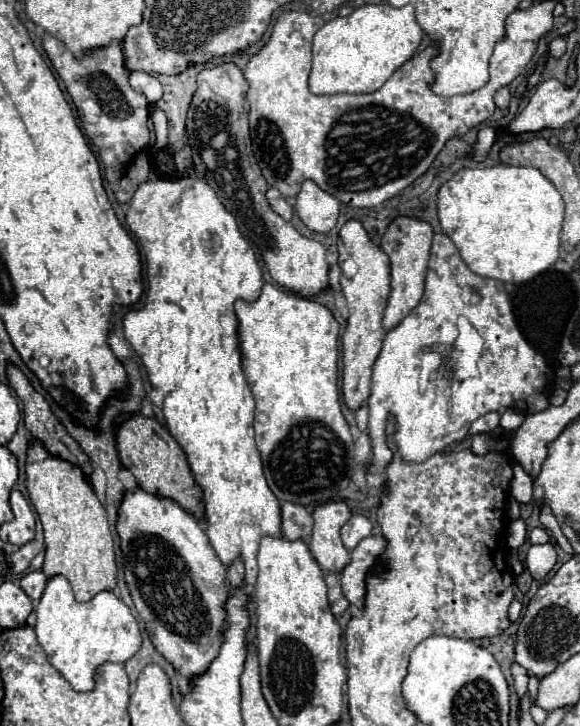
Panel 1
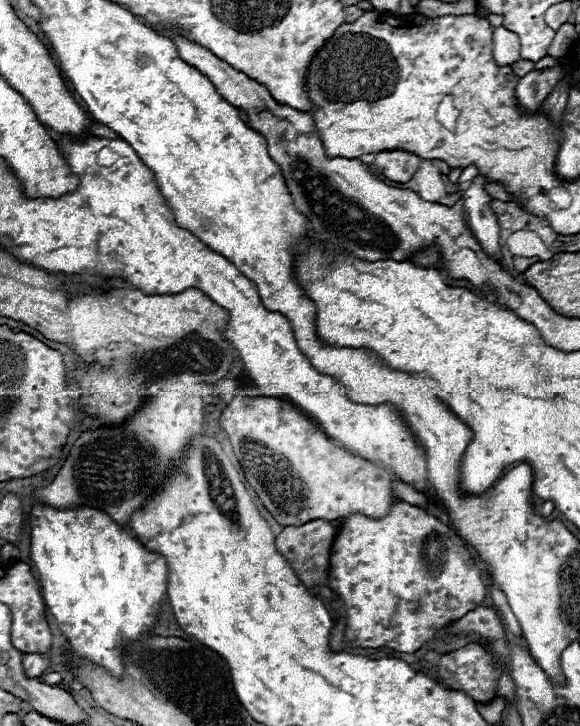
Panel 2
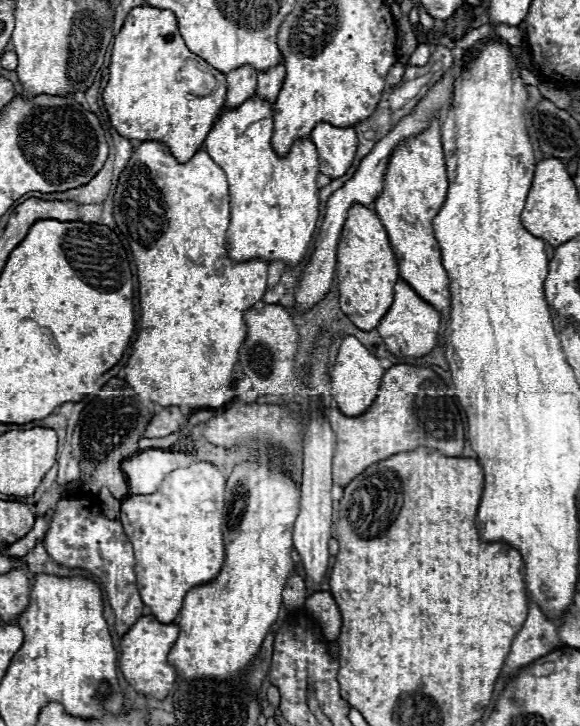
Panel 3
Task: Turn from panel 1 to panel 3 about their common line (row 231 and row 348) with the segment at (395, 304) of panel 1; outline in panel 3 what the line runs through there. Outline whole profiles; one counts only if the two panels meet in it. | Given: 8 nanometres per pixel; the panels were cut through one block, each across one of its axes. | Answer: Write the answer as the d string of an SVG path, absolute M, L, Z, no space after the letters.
M398 280L394 286L394 302L376 330L390 354L400 358L422 358L436 346L438 326L440 326L440 312L434 306L426 304L404 280Z

